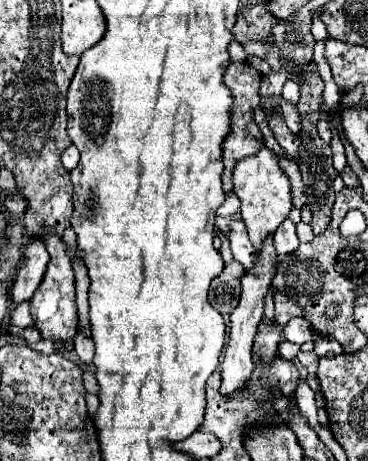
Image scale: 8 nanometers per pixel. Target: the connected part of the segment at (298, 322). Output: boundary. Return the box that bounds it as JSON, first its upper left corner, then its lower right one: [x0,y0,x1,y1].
[283,317,316,346]

